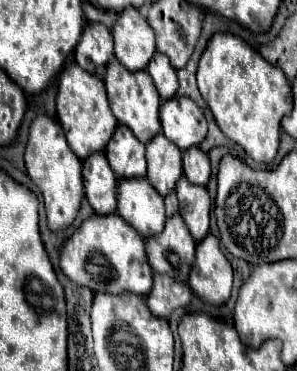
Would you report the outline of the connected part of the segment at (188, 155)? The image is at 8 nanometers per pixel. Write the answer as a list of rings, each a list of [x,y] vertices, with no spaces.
[[[192,147],[190,151],[184,151],[184,175],[190,179],[190,183],[196,185],[206,185],[212,171],[210,171],[210,161],[204,151],[198,147]]]

